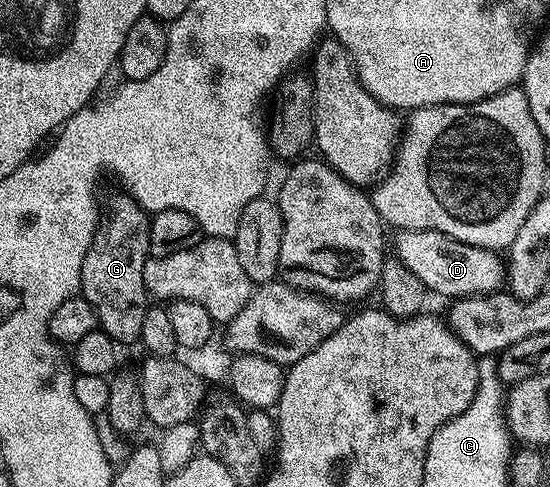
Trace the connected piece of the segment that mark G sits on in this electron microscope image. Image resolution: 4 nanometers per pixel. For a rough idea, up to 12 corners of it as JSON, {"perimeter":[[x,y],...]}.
{"perimeter":[[110,209],[82,268],[80,296],[119,346],[141,342],[150,217]]}

